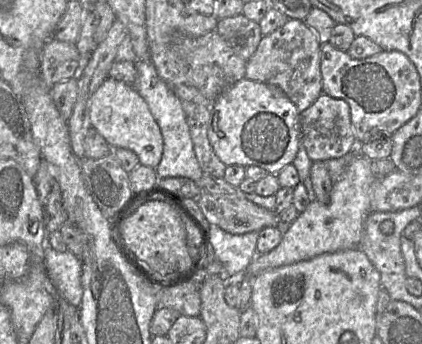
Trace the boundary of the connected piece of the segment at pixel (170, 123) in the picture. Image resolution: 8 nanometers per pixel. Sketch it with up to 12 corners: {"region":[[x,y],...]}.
{"region":[[128,36],[115,60],[135,64],[132,86],[147,103],[163,138],[158,178],[200,185],[180,100],[149,59],[137,58]]}

